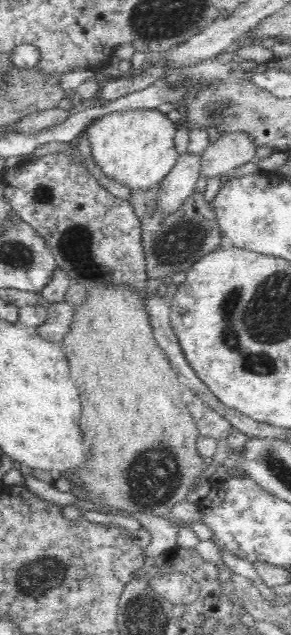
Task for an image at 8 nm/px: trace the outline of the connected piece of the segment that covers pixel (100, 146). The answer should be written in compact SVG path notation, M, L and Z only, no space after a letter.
M132 108L125 112L111 112L93 121L84 131L84 137L90 142L91 156L101 172L108 178L125 184L132 191L147 190L151 186L160 184L171 172L180 157L173 141L175 132L177 132L176 123L167 114L159 112L157 108Z

